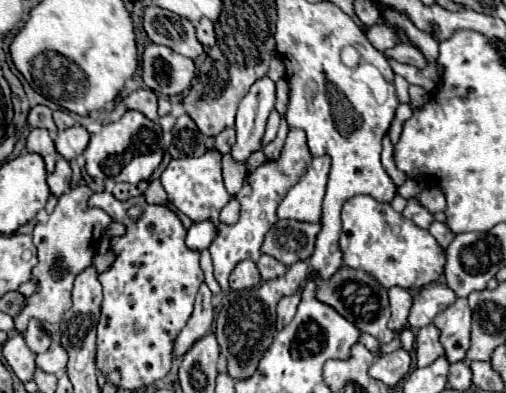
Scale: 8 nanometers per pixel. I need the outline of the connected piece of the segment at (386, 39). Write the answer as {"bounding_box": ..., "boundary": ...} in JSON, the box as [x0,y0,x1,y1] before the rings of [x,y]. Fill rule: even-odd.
{"bounding_box":[369,21,399,52],"boundary":[[[379,21],[377,25],[371,27],[371,31],[369,31],[369,41],[371,41],[371,43],[375,45],[375,48],[381,52],[399,43],[399,39],[395,37],[395,29],[385,27],[383,21]]]}

